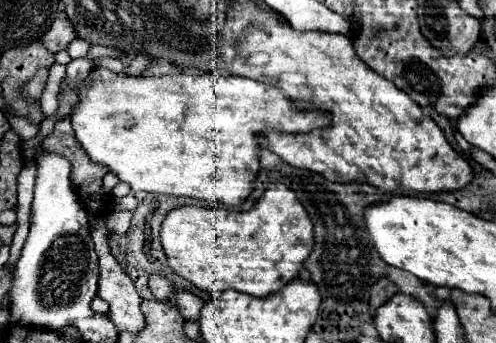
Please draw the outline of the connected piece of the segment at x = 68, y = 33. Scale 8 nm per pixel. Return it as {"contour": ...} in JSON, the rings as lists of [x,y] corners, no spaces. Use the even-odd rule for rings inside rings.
{"contour":[[[58,19],[50,27],[50,31],[42,37],[42,43],[48,51],[58,53],[58,51],[66,49],[70,45],[70,41],[74,41],[74,39],[76,39],[76,29],[72,27],[72,23],[68,19]]]}

